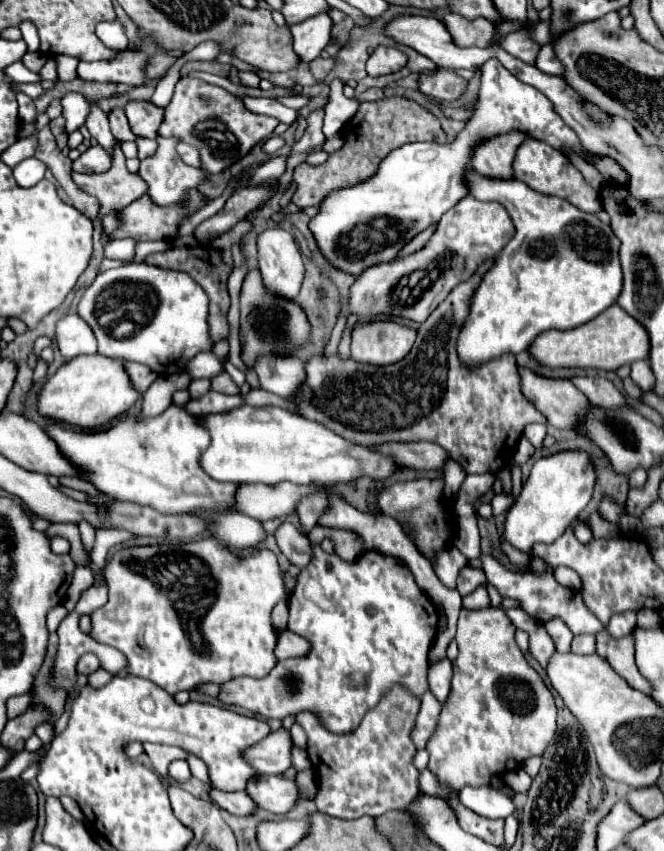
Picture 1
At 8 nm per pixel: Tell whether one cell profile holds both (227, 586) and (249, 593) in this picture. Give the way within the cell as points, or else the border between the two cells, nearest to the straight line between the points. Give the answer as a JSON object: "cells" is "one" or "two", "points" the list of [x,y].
{"cells":"one","points":[[247,595]]}

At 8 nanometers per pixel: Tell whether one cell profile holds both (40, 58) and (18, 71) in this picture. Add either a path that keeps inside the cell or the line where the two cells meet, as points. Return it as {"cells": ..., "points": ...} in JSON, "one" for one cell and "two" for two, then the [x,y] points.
{"cells":"two","points":[[21,60],[22,63],[30,71],[32,71],[32,73],[36,73],[37,75],[39,74]]}

